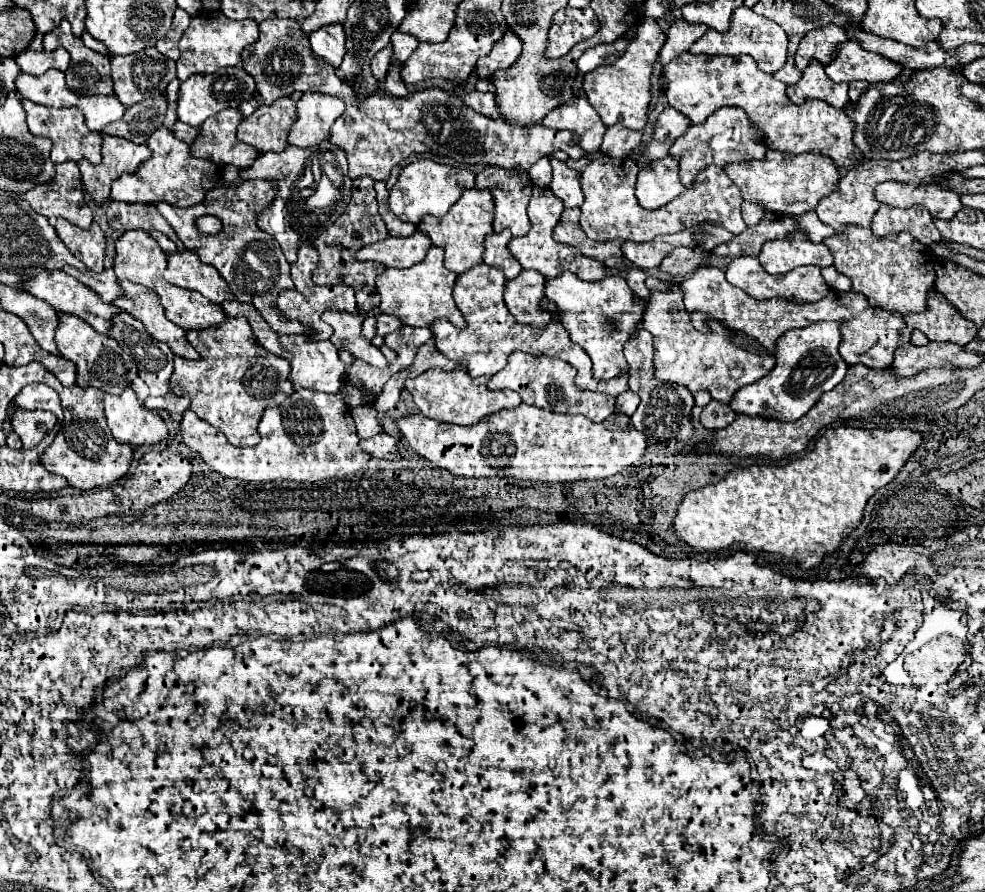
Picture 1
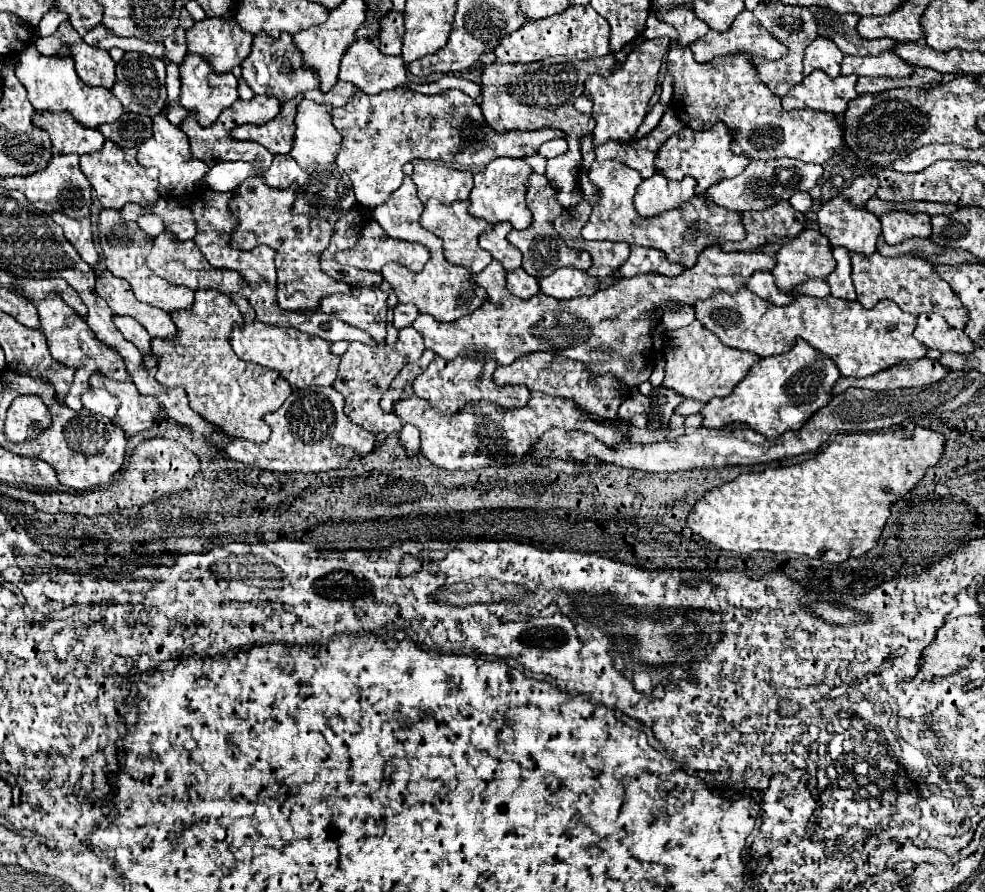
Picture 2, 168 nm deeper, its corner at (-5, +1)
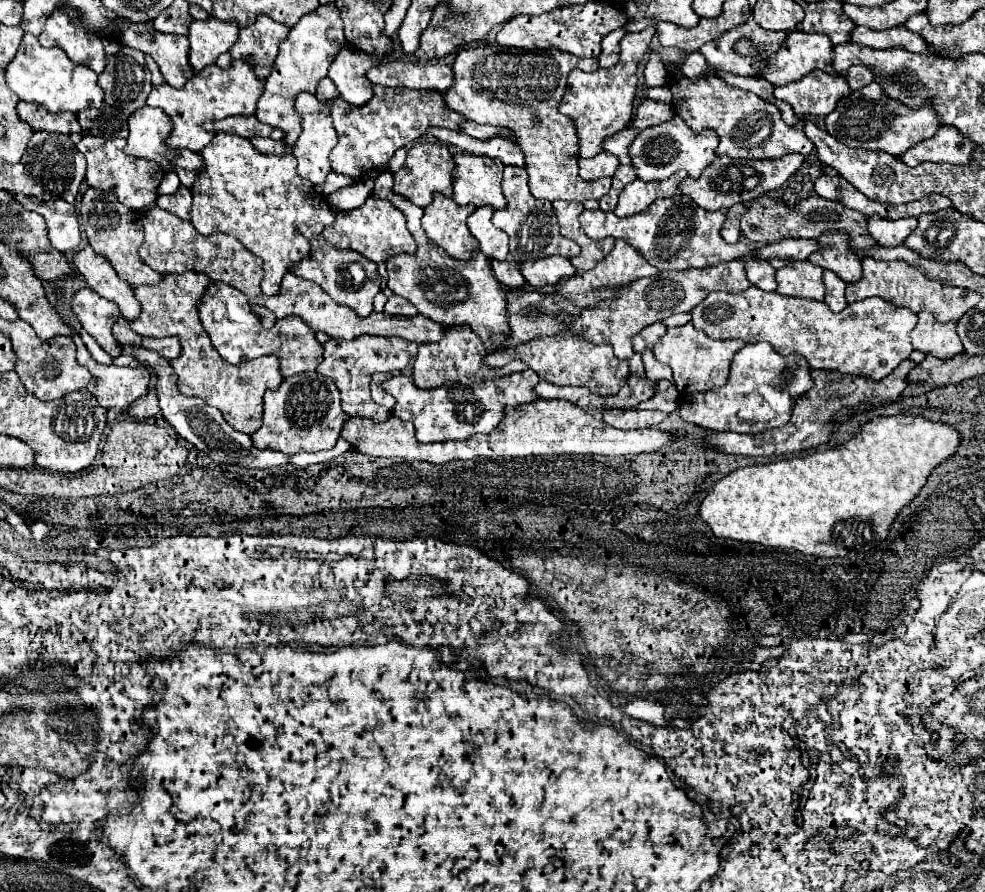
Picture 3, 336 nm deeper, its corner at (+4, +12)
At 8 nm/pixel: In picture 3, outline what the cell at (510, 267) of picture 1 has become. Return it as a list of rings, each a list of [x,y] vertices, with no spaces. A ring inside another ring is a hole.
[[[483,205],[475,209],[475,213],[467,219],[467,225],[473,237],[479,241],[481,253],[485,253],[491,259],[505,261],[509,255],[509,237],[505,231],[497,229],[491,223],[491,215],[493,215],[493,209],[489,205]]]

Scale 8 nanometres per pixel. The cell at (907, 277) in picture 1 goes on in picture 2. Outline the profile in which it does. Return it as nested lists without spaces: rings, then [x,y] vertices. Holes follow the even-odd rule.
[[[874,252],[872,256],[852,256],[852,280],[856,288],[856,298],[864,308],[872,308],[876,302],[888,298],[896,302],[904,312],[920,316],[922,312],[936,312],[946,318],[952,328],[964,328],[968,320],[968,312],[954,296],[952,288],[938,278],[934,266],[918,256],[898,256],[898,258],[884,258],[882,254]]]

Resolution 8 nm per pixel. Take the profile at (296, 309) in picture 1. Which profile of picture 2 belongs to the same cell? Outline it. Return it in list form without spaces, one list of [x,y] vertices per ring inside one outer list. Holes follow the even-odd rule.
[[[260,176],[244,180],[234,188],[234,196],[228,204],[230,212],[238,218],[238,226],[230,234],[230,246],[238,250],[252,250],[258,244],[276,250],[276,302],[284,310],[314,310],[320,306],[320,298],[332,292],[346,294],[350,286],[346,282],[334,280],[320,268],[320,254],[328,248],[334,224],[324,216],[296,216],[292,214],[292,204],[298,194],[298,184],[290,188],[272,188]]]

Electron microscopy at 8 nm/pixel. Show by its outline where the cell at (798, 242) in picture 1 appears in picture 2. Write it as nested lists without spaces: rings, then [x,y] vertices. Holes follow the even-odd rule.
[[[804,230],[798,238],[780,248],[776,260],[778,264],[772,274],[776,286],[786,294],[792,294],[794,288],[806,280],[826,280],[836,268],[830,244],[818,230]]]

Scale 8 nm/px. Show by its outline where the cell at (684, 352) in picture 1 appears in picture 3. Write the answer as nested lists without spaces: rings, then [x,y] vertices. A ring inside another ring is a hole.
[[[689,321],[681,327],[669,327],[661,339],[661,345],[655,345],[653,353],[659,363],[669,365],[673,369],[673,381],[677,385],[679,395],[689,395],[695,391],[709,391],[709,389],[723,387],[727,381],[727,375],[729,375],[731,359],[733,359],[735,351],[739,351],[741,347],[745,347],[745,341],[741,341],[741,339],[715,341],[715,339],[707,337],[703,331],[695,329],[693,323]]]

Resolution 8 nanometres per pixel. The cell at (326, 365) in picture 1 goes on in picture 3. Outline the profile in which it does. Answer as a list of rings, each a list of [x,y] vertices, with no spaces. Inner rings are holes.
[[[215,283],[215,287],[209,287],[199,305],[199,317],[219,355],[233,365],[261,355],[277,355],[281,361],[281,375],[291,377],[297,373],[315,371],[323,361],[323,347],[317,343],[315,331],[309,329],[299,317],[289,315],[279,319],[275,327],[263,329],[259,317],[251,311],[245,295],[231,285]]]

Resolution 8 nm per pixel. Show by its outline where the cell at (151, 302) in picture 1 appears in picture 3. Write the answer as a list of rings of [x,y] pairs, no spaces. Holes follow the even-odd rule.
[[[89,245],[85,249],[81,249],[75,257],[73,263],[77,267],[77,271],[85,277],[85,281],[89,283],[89,287],[101,295],[103,299],[113,301],[121,315],[129,321],[137,319],[141,313],[141,305],[133,293],[133,287],[127,285],[125,281],[119,279],[117,271],[111,267],[111,263],[97,255]]]

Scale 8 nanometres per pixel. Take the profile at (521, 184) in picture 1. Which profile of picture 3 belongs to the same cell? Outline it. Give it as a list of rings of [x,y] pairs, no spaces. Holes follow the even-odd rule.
[[[455,153],[455,193],[457,205],[491,205],[493,209],[505,209],[507,199],[503,197],[503,163],[491,157],[477,157],[469,153]]]

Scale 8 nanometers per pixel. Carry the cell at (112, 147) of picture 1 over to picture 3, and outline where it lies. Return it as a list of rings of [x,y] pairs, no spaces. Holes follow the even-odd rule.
[[[85,135],[79,143],[77,149],[85,155],[87,159],[87,183],[93,189],[101,189],[101,191],[113,191],[117,195],[117,199],[121,199],[121,203],[133,211],[141,211],[149,205],[155,203],[157,199],[157,187],[163,179],[163,171],[157,169],[155,161],[149,159],[141,159],[141,157],[133,157],[133,155],[125,155],[123,147],[127,145],[125,139],[103,139],[103,137],[93,137],[93,135]]]

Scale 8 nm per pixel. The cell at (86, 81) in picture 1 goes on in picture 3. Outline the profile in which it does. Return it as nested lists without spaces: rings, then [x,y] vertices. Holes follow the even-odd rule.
[[[61,9],[49,15],[45,29],[37,39],[43,47],[61,47],[71,61],[91,67],[97,75],[103,73],[105,69],[107,59],[101,37],[91,35],[79,27],[73,27],[69,23],[67,13],[63,13]]]

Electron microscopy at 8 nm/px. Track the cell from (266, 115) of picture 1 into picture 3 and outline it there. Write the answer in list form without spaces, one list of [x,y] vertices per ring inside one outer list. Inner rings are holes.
[[[255,115],[251,117],[225,117],[221,121],[213,121],[209,123],[209,129],[219,133],[233,133],[233,135],[239,135],[239,137],[269,137],[269,139],[283,139],[285,133],[279,129],[279,127],[271,127],[271,125],[265,125],[261,123]]]

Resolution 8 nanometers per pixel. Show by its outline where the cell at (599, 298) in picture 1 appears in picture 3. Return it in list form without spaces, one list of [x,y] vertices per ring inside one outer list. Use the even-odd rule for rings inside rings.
[[[547,257],[521,265],[521,273],[535,289],[549,291],[549,285],[559,285],[563,277],[573,277],[575,267],[567,257]]]

